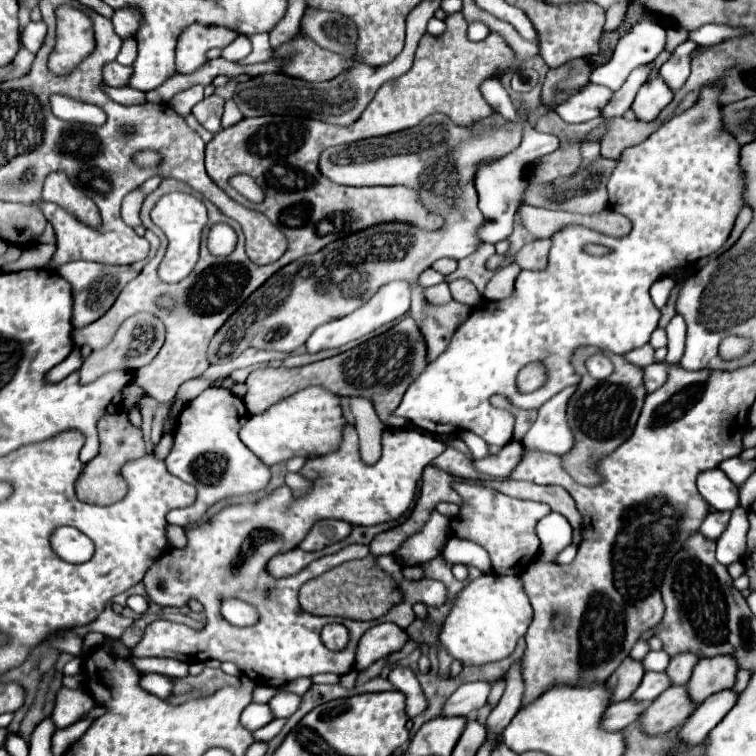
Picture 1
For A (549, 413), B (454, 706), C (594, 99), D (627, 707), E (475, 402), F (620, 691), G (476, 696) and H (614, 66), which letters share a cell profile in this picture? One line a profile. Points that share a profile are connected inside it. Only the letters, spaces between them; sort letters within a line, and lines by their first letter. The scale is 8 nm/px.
A
B G
C
D
E
F
H

